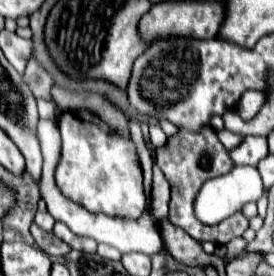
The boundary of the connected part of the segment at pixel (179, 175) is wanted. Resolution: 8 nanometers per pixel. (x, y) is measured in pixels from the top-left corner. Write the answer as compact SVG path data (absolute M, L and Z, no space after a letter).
M205 126L205 130L193 134L187 130L179 130L177 136L169 138L165 148L157 150L157 160L155 164L163 170L165 178L171 184L171 202L169 202L169 220L183 228L191 238L203 242L203 240L211 240L215 244L227 244L234 238L241 237L248 227L240 225L240 217L229 217L217 225L205 226L201 224L195 214L193 214L193 198L197 194L197 190L201 188L201 184L209 178L227 174L233 168L231 158L227 156L225 146L219 142L217 134L213 128Z

